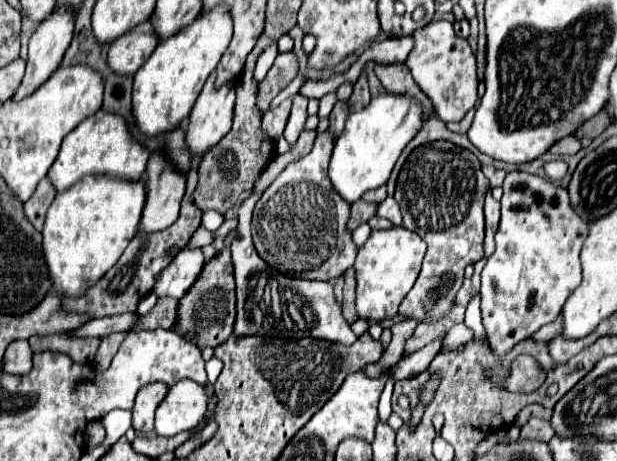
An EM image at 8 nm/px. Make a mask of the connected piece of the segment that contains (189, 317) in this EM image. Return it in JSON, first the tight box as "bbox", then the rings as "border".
{"bbox":[177,232,237,348],"border":[[[231,232],[225,238],[225,250],[205,264],[197,284],[193,284],[191,292],[179,302],[179,320],[177,320],[177,332],[187,336],[195,334],[189,340],[195,340],[199,348],[215,348],[223,344],[233,334],[235,324],[235,280],[233,280],[233,262],[229,254],[229,244],[237,236],[237,232]]]}

